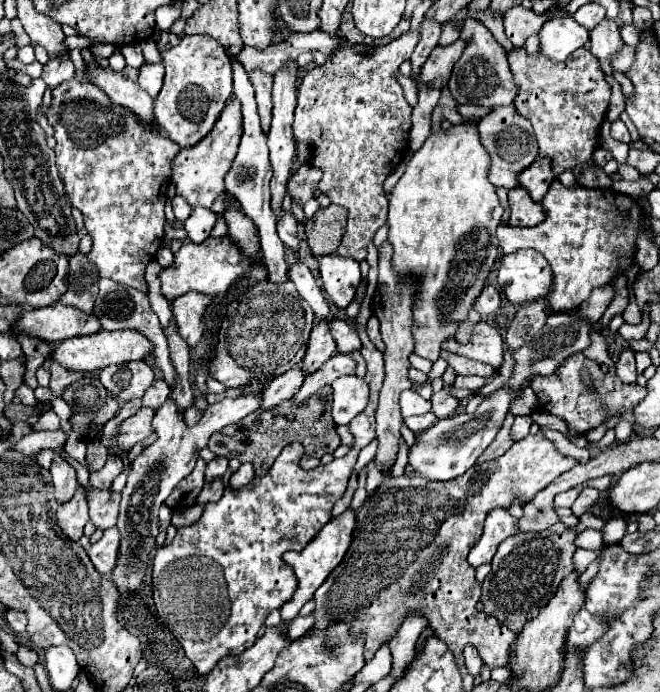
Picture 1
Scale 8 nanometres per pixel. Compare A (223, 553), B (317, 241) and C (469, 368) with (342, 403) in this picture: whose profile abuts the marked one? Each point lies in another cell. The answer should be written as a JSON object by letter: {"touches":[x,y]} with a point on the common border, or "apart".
{"A":{"touches":[367,401]},"B":"apart","C":"apart"}

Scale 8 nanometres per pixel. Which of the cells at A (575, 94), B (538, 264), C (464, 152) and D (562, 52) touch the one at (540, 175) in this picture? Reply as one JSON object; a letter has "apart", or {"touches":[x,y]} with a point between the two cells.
{"A":{"touches":[552,163]},"B":"apart","C":"apart","D":"apart"}

